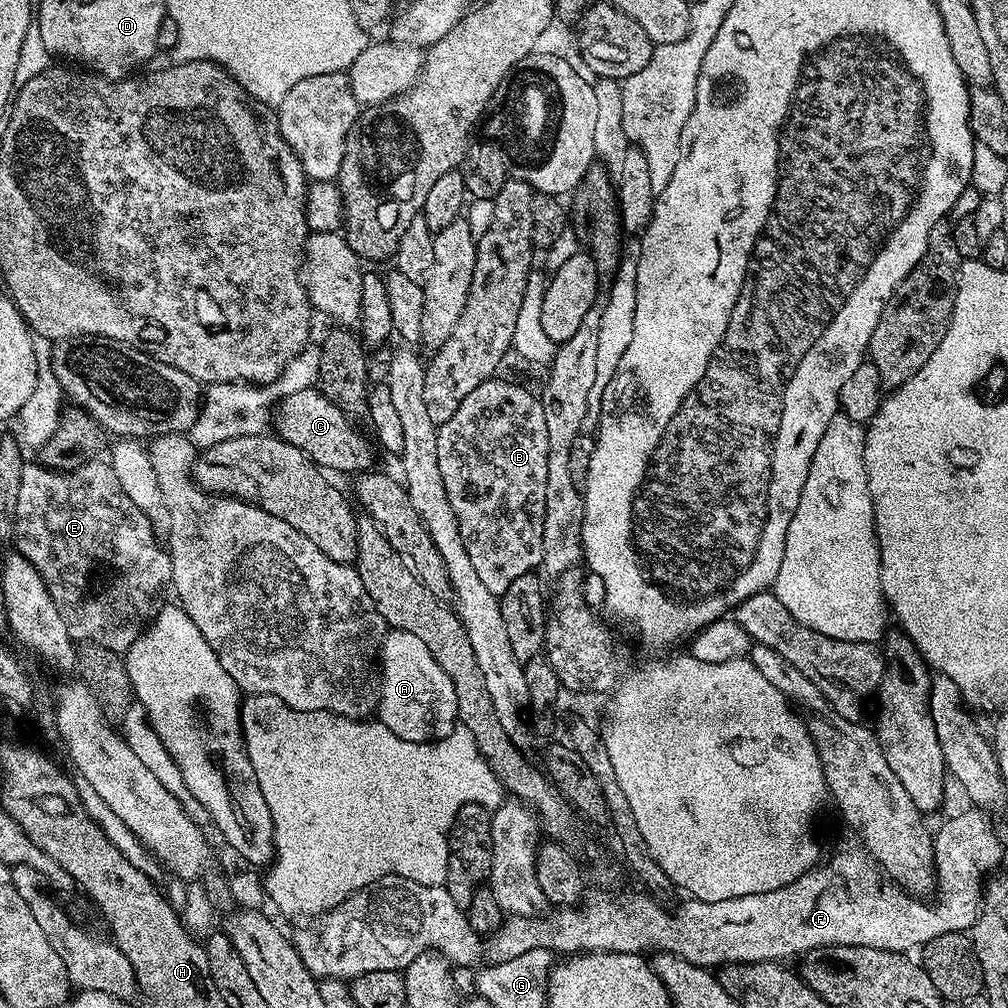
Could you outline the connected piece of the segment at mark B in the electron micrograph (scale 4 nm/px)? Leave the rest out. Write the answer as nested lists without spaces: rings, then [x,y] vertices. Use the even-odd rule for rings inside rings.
[[[493,378],[482,382],[464,401],[458,410],[454,410],[454,418],[450,422],[439,425],[436,429],[438,438],[438,470],[442,473],[442,482],[446,486],[446,498],[450,498],[450,506],[454,506],[454,518],[458,518],[458,530],[462,534],[462,542],[466,546],[466,554],[470,554],[470,562],[478,578],[482,578],[486,590],[499,597],[514,582],[514,578],[527,572],[536,572],[543,562],[542,530],[546,514],[546,458],[550,454],[550,441],[546,439],[546,417],[542,414],[542,402],[539,395],[512,380]]]

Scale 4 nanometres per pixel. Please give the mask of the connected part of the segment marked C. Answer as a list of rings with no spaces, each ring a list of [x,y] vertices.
[[[319,387],[298,390],[283,397],[277,404],[280,405],[276,408],[275,435],[281,440],[290,442],[290,446],[301,448],[314,461],[317,468],[321,470],[333,468],[336,472],[359,474],[369,471],[375,465],[372,463],[376,460],[377,449],[373,441],[360,436],[359,430],[352,425],[353,417],[326,398]]]

